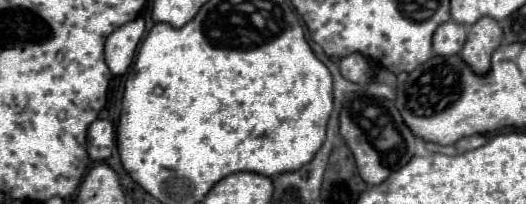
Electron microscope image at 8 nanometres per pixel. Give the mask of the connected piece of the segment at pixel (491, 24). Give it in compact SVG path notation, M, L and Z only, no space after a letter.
M482 17L474 25L468 27L468 39L460 57L476 71L478 75L486 75L490 67L490 57L504 41L502 29L498 21L492 17Z

